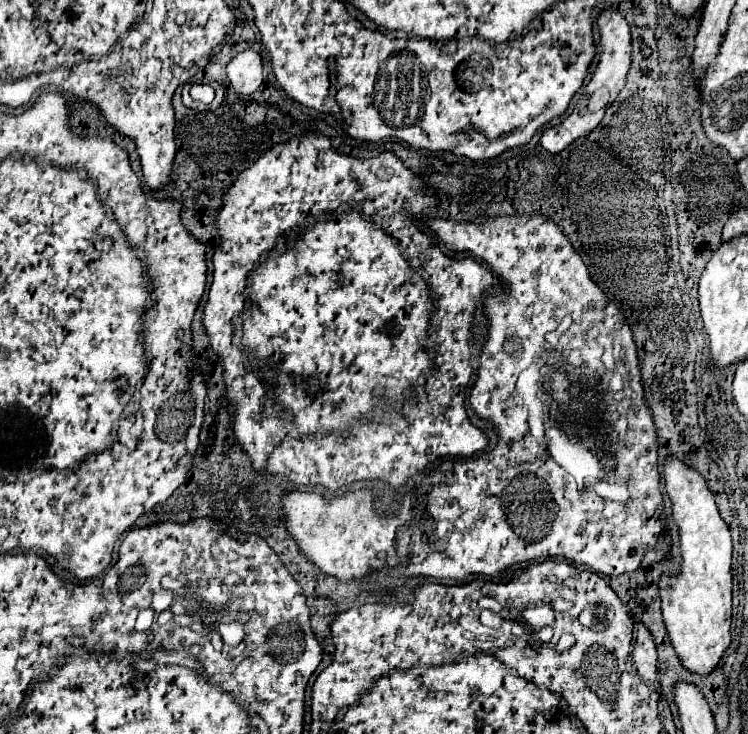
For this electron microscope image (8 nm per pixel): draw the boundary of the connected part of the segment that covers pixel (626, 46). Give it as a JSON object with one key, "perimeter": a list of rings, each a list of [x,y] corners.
{"perimeter":[[[604,9],[598,15],[600,29],[600,61],[594,69],[590,83],[586,85],[586,95],[590,97],[596,89],[606,87],[614,99],[626,83],[626,73],[630,67],[630,27],[626,19],[612,9]]]}

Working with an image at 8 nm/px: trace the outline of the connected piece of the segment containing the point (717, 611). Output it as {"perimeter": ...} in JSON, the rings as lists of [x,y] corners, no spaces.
{"perimeter":[[[674,453],[666,455],[664,461],[664,479],[666,479],[666,491],[672,501],[672,517],[678,525],[680,535],[680,569],[674,575],[662,575],[658,587],[662,591],[662,615],[668,629],[668,635],[672,639],[672,645],[682,661],[682,665],[688,671],[696,671],[700,675],[708,675],[726,647],[730,645],[730,623],[732,623],[732,573],[730,573],[730,561],[732,561],[732,539],[730,529],[720,517],[718,505],[714,501],[714,493],[708,489],[708,483],[704,477],[686,465],[682,459],[678,459]]]}

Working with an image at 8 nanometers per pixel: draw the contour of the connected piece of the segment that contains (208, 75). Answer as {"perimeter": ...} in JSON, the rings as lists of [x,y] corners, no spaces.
{"perimeter":[[[210,62],[204,69],[204,77],[208,81],[217,81],[218,83],[225,85],[227,83],[227,75],[225,68],[220,63]]]}

